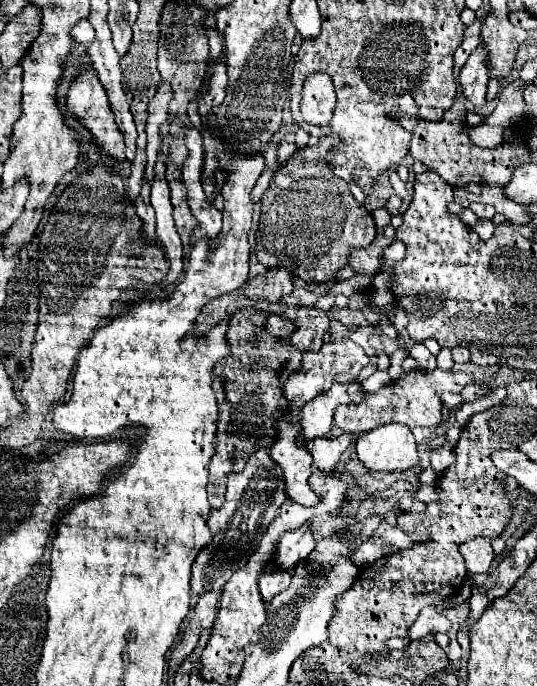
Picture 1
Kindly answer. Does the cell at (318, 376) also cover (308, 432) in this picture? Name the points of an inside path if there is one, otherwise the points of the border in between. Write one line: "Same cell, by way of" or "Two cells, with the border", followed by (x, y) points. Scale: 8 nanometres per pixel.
Two cells, with the border (298, 422), (300, 410), (309, 401), (328, 391), (333, 386), (333, 383), (340, 381), (340, 384), (345, 384), (353, 381)

